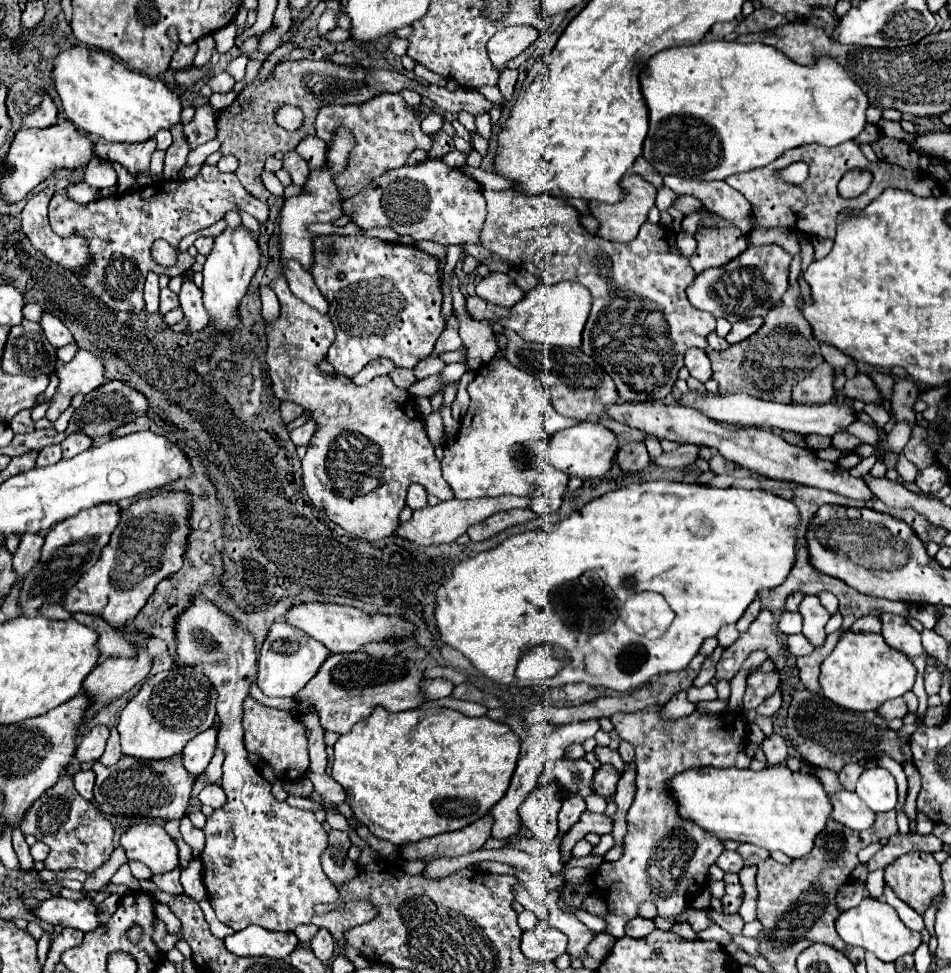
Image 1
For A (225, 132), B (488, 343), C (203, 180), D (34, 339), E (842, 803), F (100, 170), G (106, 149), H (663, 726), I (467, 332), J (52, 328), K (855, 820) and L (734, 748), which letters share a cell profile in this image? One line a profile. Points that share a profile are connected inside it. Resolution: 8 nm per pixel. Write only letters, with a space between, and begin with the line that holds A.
A
B I
C
D
E K
F
G
H L
J

